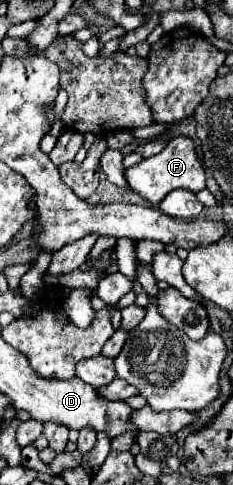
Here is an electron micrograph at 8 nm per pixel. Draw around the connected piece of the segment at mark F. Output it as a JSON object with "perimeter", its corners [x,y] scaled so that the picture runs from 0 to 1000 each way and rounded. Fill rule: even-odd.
{"perimeter":[[[790,276],[747,280],[687,318],[618,326],[601,338],[549,346],[541,371],[549,371],[549,388],[567,388],[575,396],[618,404],[652,425],[678,425],[687,412],[755,388],[790,388],[815,396],[858,396],[884,388],[884,355],[841,318],[841,301],[833,301],[824,285],[807,285]]]}

